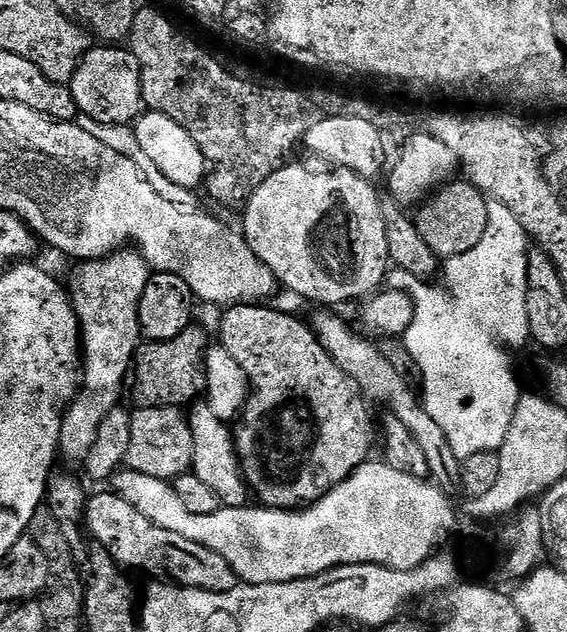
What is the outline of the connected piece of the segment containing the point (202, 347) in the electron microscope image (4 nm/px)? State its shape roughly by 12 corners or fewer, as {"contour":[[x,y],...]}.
{"contour":[[200,324],[146,341],[131,371],[138,407],[188,407],[206,393]]}

